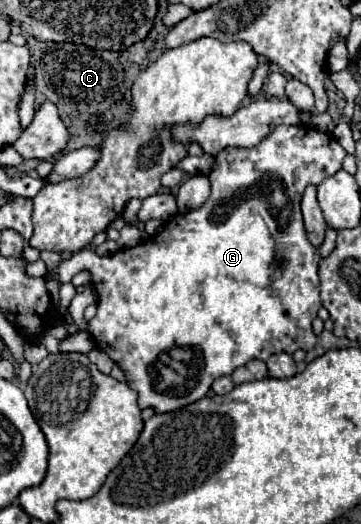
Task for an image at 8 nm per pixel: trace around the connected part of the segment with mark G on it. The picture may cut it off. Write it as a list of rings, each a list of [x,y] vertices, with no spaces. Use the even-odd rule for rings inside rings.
[[[301,125],[301,127],[277,127],[277,131],[273,131],[273,135],[269,135],[269,139],[263,139],[257,147],[245,149],[245,147],[227,147],[225,151],[221,151],[215,157],[215,169],[209,173],[209,181],[211,181],[211,197],[207,199],[207,203],[195,211],[189,211],[185,215],[175,215],[171,217],[163,231],[153,235],[149,241],[125,249],[125,251],[117,251],[113,255],[105,255],[99,257],[95,255],[95,251],[79,251],[75,253],[71,259],[67,261],[59,261],[57,267],[47,275],[49,279],[55,279],[57,283],[69,283],[73,275],[77,275],[79,271],[87,269],[93,275],[93,285],[97,289],[99,301],[97,301],[97,315],[89,321],[89,333],[93,337],[93,341],[97,343],[97,349],[101,349],[103,353],[107,353],[115,365],[121,367],[121,371],[127,375],[129,379],[129,387],[133,391],[137,391],[139,397],[139,407],[147,409],[153,407],[155,413],[169,413],[175,409],[181,409],[185,405],[191,405],[199,399],[203,399],[213,381],[223,377],[223,375],[231,375],[237,367],[245,365],[251,359],[259,359],[259,361],[267,361],[267,357],[275,355],[275,353],[295,353],[297,349],[305,349],[309,351],[317,337],[311,331],[311,323],[317,317],[317,311],[321,309],[321,299],[319,299],[319,277],[317,277],[317,263],[321,259],[321,255],[317,253],[315,245],[309,241],[305,227],[303,227],[303,219],[301,219],[301,197],[307,185],[319,185],[325,177],[333,175],[335,171],[341,169],[343,157],[345,157],[345,149],[337,143],[337,139],[327,133],[321,131],[313,131],[313,127],[309,125]],[[277,183],[281,187],[281,191],[287,197],[287,203],[269,203],[265,193],[271,193],[271,185]]]

